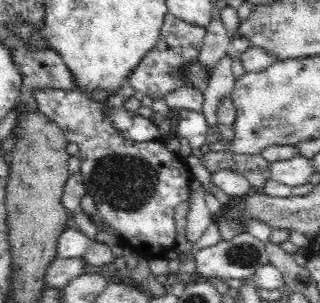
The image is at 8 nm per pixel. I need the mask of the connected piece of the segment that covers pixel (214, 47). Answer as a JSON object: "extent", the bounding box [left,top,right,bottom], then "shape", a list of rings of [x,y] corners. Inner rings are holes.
{"extent":[196,17,232,71],"shape":[[[221,17],[212,20],[206,28],[203,47],[196,60],[205,69],[213,71],[218,61],[232,51],[231,37]]]}

